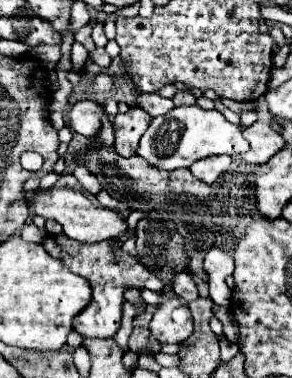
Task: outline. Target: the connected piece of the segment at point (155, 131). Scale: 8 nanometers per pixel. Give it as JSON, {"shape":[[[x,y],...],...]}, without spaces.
{"shape":[[[200,106],[172,108],[166,116],[152,118],[148,130],[142,134],[136,154],[142,156],[150,166],[160,170],[190,168],[196,160],[214,154],[242,154],[250,146],[236,124],[230,124],[218,110],[202,110]]]}

